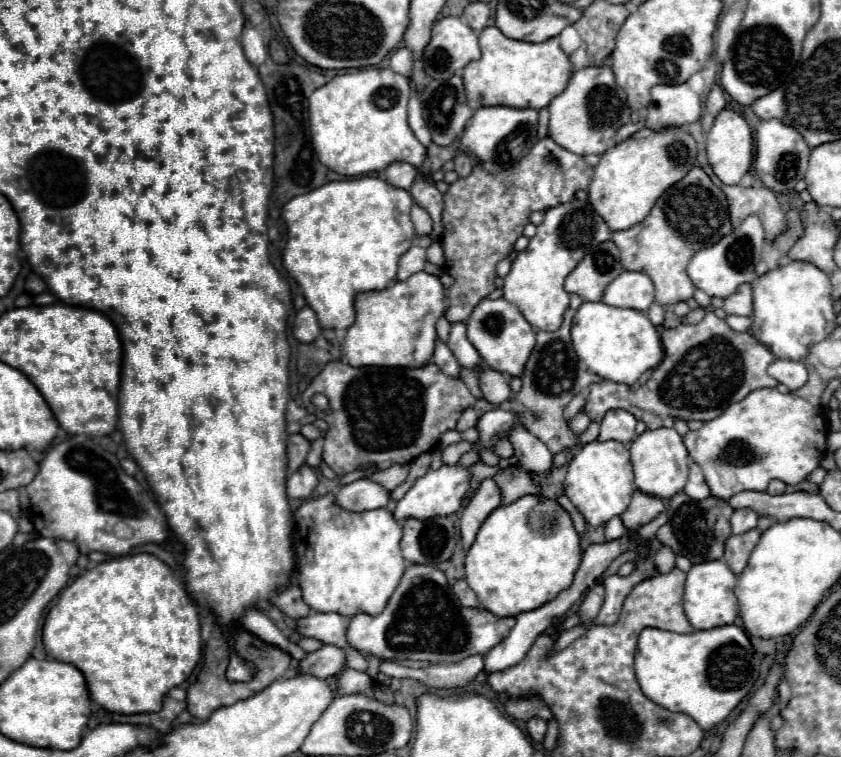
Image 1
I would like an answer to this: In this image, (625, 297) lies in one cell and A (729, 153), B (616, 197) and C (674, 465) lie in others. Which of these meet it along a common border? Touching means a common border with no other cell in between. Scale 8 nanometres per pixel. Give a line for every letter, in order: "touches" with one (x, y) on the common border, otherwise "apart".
A: apart
B: apart
C: apart

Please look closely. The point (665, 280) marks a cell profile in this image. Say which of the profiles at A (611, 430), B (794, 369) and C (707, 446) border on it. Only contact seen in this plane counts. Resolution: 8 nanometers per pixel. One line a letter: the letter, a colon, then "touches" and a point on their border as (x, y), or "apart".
A: apart
B: apart
C: apart

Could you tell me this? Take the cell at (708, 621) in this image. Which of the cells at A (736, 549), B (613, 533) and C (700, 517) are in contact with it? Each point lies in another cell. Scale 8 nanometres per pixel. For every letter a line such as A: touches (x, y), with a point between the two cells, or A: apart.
A: touches (729, 567)
B: apart
C: touches (707, 560)

